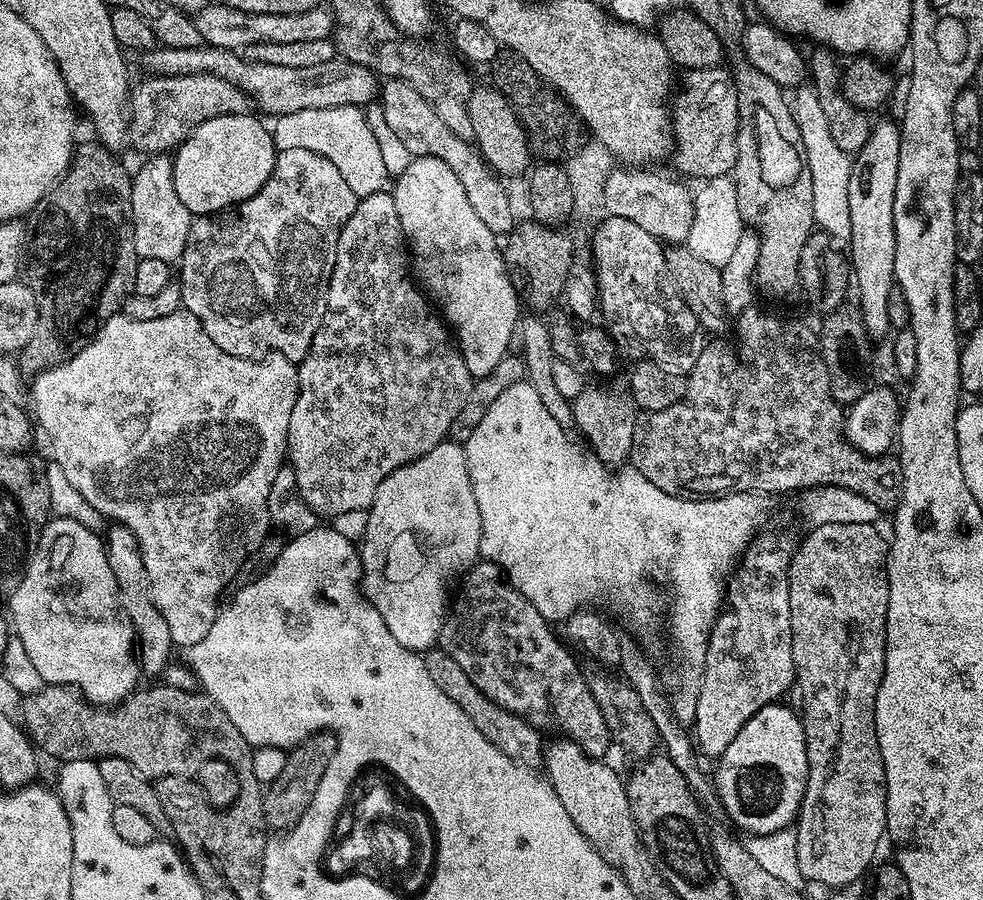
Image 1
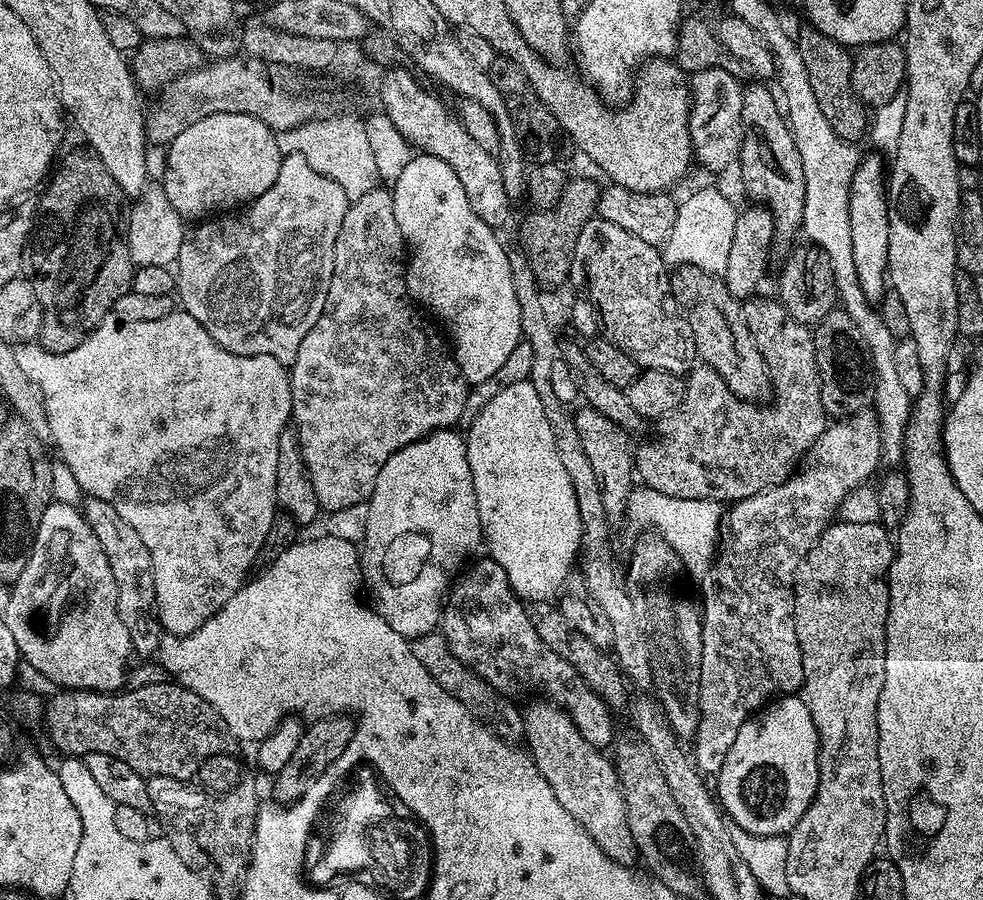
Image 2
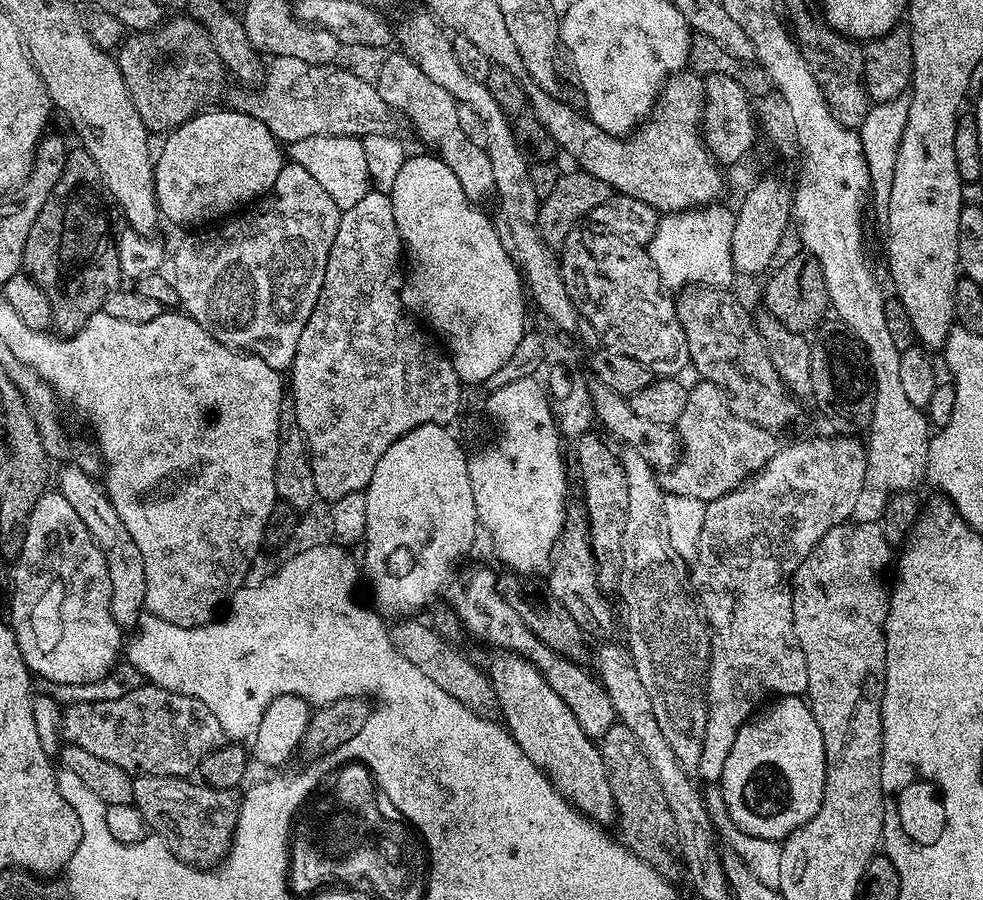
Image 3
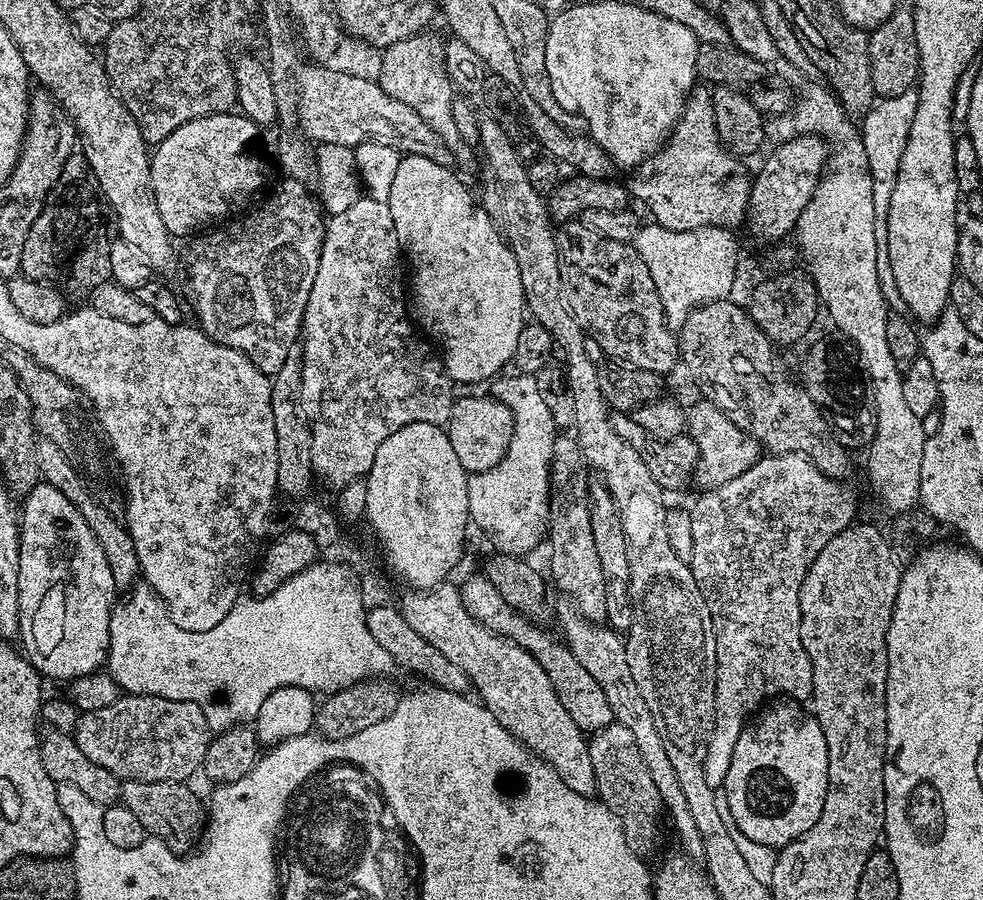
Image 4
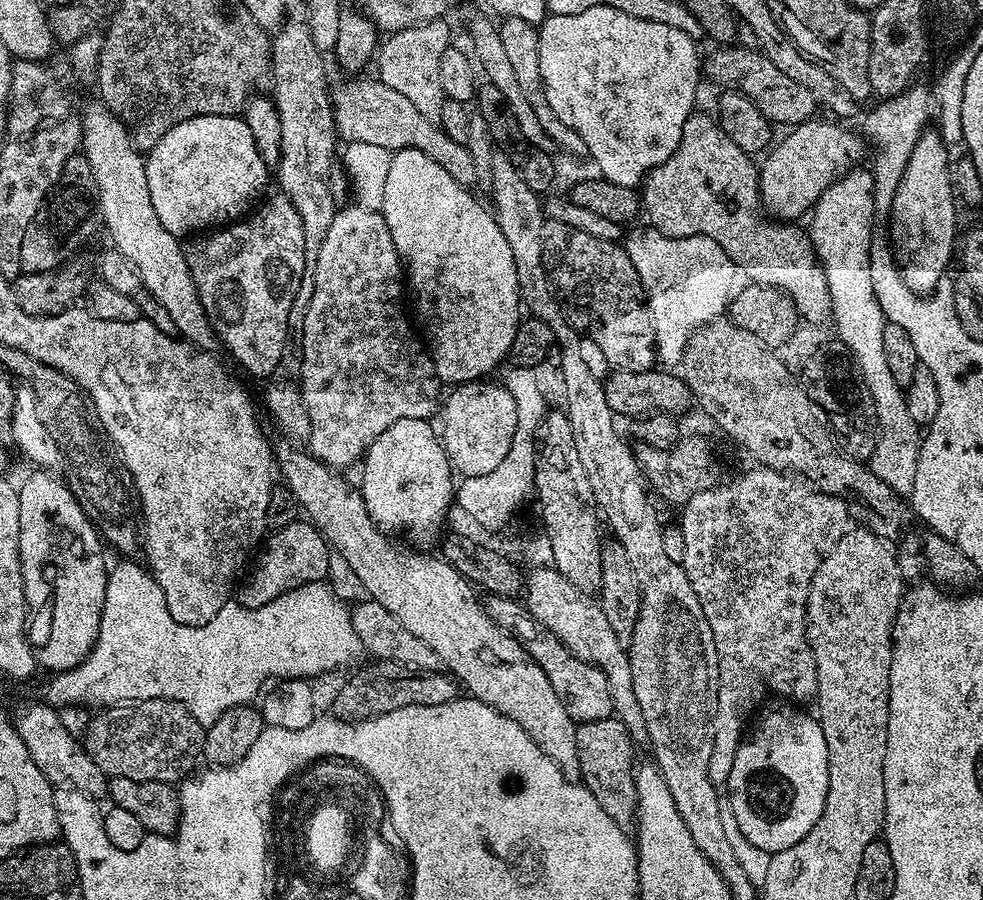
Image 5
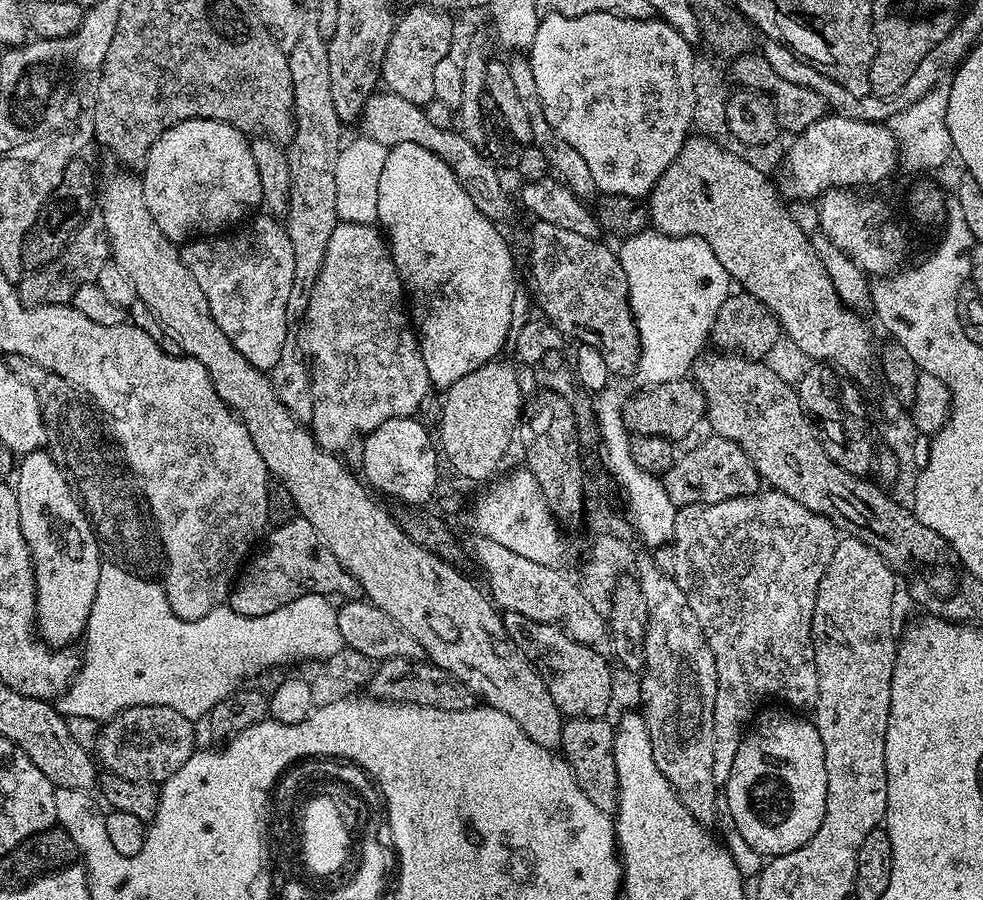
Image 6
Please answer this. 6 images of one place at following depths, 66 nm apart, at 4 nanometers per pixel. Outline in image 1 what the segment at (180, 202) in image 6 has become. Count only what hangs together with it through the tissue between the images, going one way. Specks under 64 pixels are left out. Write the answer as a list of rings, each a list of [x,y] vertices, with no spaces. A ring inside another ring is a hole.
[[[230,114],[210,118],[175,149],[172,156],[174,191],[193,217],[231,210],[266,186],[278,150],[272,141],[269,125],[264,125],[265,121],[259,115],[252,115]]]

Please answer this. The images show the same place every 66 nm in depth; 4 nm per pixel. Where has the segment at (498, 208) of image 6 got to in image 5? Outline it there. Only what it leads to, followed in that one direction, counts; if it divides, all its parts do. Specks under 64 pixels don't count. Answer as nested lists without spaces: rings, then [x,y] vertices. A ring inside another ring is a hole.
[[[352,78],[349,84],[344,84],[340,89],[331,93],[332,107],[335,109],[336,135],[341,141],[353,144],[354,142],[371,142],[373,146],[386,146],[390,151],[398,152],[401,148],[413,148],[422,150],[426,158],[434,158],[450,178],[454,178],[458,183],[465,186],[472,186],[476,183],[474,174],[474,163],[468,152],[466,144],[454,142],[450,134],[446,134],[433,117],[422,114],[422,110],[417,110],[403,94],[398,94],[398,90],[390,90],[379,78],[372,80],[360,80],[364,78]]]

